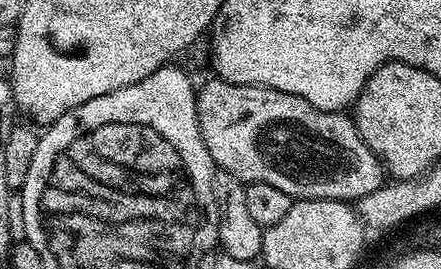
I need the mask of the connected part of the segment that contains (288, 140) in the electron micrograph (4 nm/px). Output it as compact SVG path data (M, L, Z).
M211 78L204 88L200 87L197 92L197 118L199 119L199 129L213 158L216 169L233 174L233 178L243 181L244 185L268 184L277 186L277 190L285 190L295 200L346 200L348 202L359 202L363 196L372 194L373 191L383 186L385 183L385 169L379 157L369 150L367 143L361 138L354 119L346 111L326 112L309 102L305 98L294 96L288 92L280 92L278 88L263 88L259 84L232 84L226 80Z

